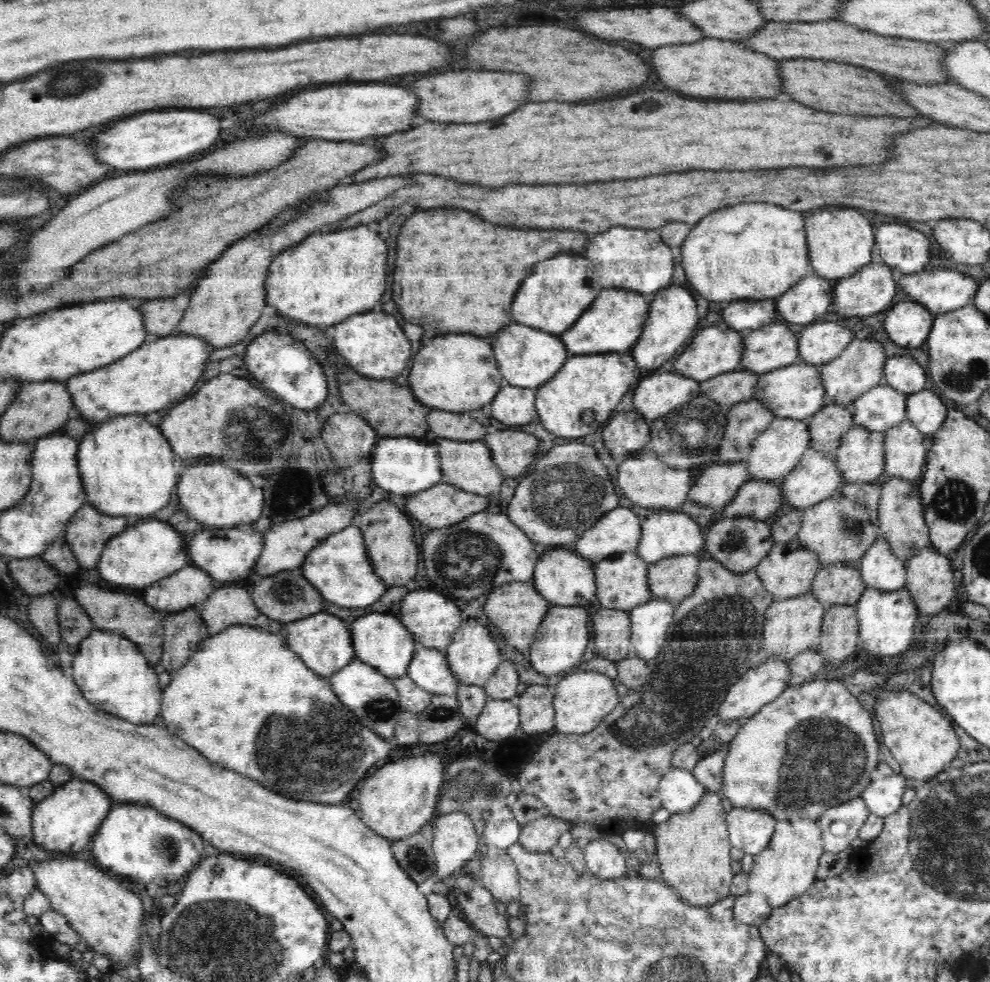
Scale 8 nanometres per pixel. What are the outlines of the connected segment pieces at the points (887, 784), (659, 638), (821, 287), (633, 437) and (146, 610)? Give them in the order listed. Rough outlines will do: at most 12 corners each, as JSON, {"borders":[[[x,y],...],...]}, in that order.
{"borders":[[[902,774],[876,776],[861,798],[884,819],[902,806]],[[651,597],[630,613],[631,655],[656,658],[676,602]],[[809,274],[776,299],[778,315],[815,323],[832,305],[830,279]],[[638,411],[615,412],[600,442],[619,463],[650,442]],[[76,589],[96,629],[136,643],[152,667],[165,613],[140,596]]]}

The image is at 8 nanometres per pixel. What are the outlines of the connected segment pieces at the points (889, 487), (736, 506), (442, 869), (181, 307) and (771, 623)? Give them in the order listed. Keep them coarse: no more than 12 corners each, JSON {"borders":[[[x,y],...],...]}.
{"borders":[[[890,477],[878,520],[894,555],[931,546],[920,491]],[[750,479],[722,517],[772,520],[782,480]],[[462,811],[437,814],[434,873],[444,879],[475,857],[479,839]],[[193,289],[143,300],[138,309],[151,339],[173,335]],[[811,592],[766,611],[764,656],[818,648],[828,607]]]}

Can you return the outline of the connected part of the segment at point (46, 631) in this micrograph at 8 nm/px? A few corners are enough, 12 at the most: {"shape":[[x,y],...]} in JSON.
{"shape":[[56,593],[33,598],[28,619],[48,642],[62,641]]}

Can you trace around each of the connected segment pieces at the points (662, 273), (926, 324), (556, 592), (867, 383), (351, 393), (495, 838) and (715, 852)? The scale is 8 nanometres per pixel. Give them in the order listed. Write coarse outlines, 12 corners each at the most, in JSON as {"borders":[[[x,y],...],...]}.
{"borders":[[[616,226],[586,248],[604,288],[656,294],[674,258],[658,232]],[[903,299],[883,322],[898,347],[922,347],[935,316]],[[568,549],[539,552],[532,582],[550,605],[584,607],[595,563]],[[858,339],[819,368],[843,408],[884,383],[884,346]],[[344,367],[338,390],[380,438],[430,436],[414,391]],[[508,804],[486,815],[484,840],[499,850],[518,843],[522,827]],[[722,795],[654,828],[662,881],[683,902],[727,899]]]}

